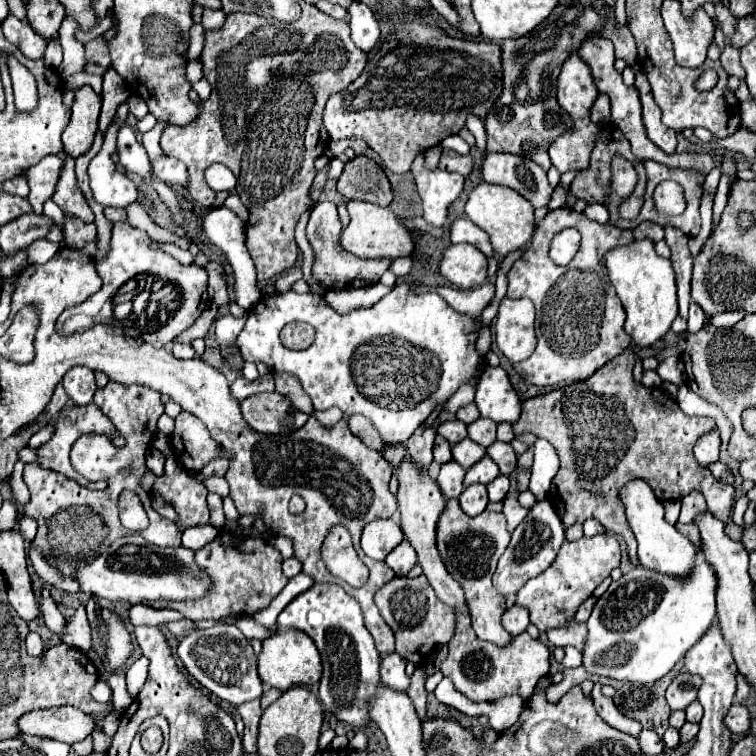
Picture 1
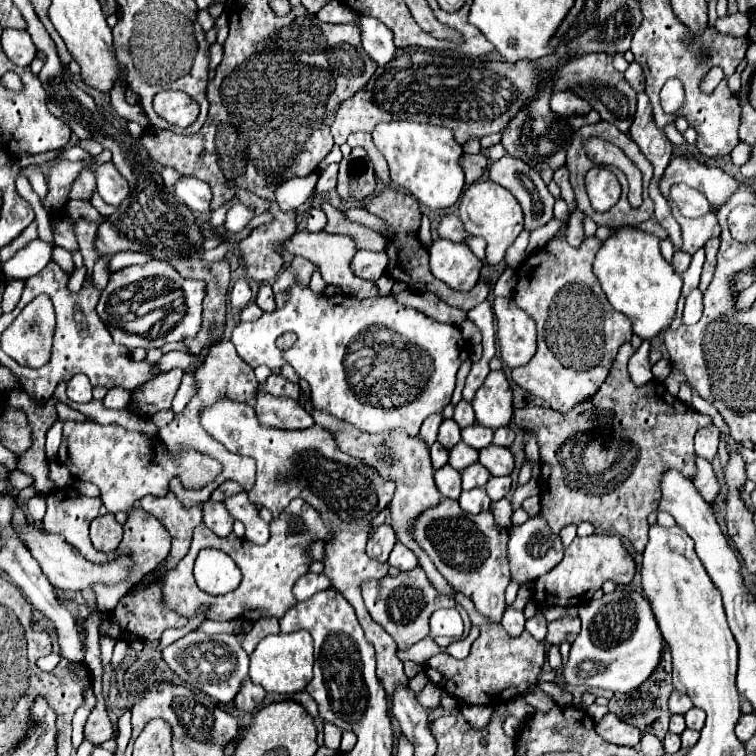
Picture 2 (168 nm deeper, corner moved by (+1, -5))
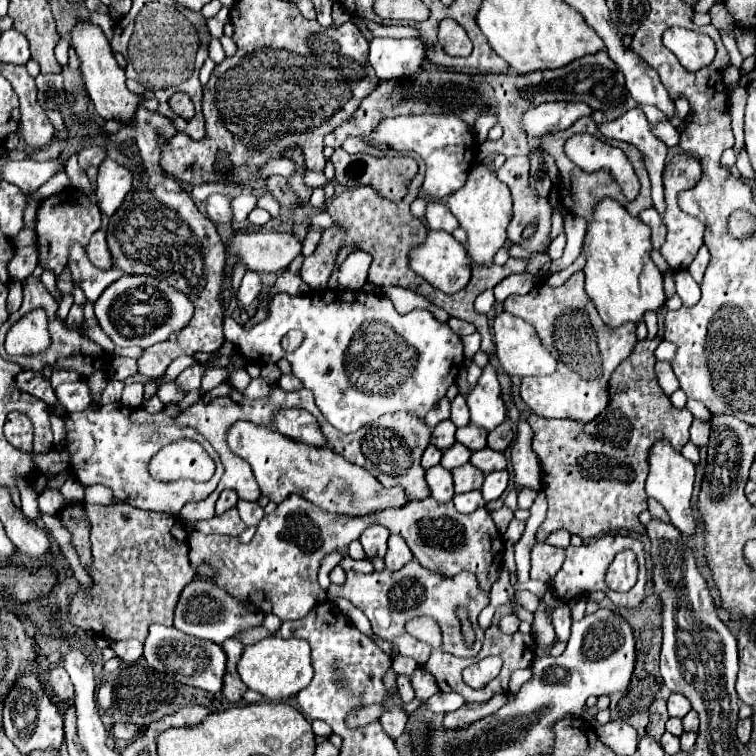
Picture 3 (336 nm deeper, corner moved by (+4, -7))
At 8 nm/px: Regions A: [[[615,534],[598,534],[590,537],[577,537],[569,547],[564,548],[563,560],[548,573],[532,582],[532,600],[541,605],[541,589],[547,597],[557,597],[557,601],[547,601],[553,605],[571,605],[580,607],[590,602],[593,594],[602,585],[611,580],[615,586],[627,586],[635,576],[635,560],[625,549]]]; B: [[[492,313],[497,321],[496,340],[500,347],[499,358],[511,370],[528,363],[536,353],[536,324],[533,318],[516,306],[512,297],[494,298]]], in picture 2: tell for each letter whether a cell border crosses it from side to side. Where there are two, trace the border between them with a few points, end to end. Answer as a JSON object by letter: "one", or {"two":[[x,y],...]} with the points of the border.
{"A":"one","B":"one"}

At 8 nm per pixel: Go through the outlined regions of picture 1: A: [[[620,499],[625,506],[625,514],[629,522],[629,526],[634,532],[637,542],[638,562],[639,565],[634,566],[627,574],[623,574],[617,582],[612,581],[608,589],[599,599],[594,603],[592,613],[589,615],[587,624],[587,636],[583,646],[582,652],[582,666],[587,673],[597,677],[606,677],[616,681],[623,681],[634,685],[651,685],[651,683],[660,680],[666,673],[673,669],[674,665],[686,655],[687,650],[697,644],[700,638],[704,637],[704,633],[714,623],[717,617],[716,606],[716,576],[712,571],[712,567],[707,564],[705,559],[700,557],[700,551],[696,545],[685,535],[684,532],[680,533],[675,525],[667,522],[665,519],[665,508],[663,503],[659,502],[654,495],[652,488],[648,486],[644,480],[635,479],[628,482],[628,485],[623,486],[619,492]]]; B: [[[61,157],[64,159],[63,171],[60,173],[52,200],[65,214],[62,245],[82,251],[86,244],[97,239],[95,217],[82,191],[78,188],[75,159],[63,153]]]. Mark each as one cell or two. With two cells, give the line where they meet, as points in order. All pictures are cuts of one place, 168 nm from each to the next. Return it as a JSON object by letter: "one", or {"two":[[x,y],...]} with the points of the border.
{"A":{"two":[[700,557],[696,560],[691,572],[683,578],[666,576],[639,565]]},"B":{"two":[[65,217],[70,216],[77,220],[93,223]]}}

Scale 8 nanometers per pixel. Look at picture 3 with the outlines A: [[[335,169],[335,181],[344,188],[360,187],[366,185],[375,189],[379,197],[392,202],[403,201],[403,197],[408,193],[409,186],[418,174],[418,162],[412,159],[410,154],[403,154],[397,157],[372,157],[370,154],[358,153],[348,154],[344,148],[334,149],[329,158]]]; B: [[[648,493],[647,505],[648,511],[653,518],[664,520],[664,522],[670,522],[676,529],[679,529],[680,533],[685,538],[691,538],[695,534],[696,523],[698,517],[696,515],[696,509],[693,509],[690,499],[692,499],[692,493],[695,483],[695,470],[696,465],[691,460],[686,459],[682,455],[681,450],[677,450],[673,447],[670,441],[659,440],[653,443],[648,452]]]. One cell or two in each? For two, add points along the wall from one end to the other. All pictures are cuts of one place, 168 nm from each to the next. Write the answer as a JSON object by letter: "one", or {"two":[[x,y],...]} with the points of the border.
{"A":"one","B":{"two":[[647,496],[651,496],[664,509],[668,520]]}}

